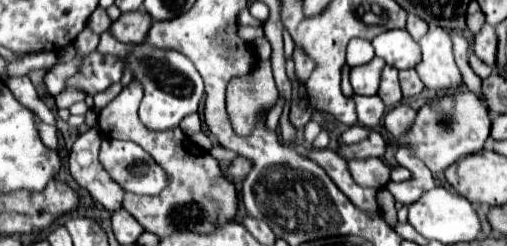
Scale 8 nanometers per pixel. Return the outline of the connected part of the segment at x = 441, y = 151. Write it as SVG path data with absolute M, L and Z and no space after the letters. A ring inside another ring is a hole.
M459 90L453 96L427 100L427 104L417 112L417 118L409 128L409 132L395 142L411 144L413 152L427 164L431 172L437 174L443 172L461 156L479 152L485 146L485 140L489 138L489 128L491 118L487 106L475 94L469 94L469 90Z

